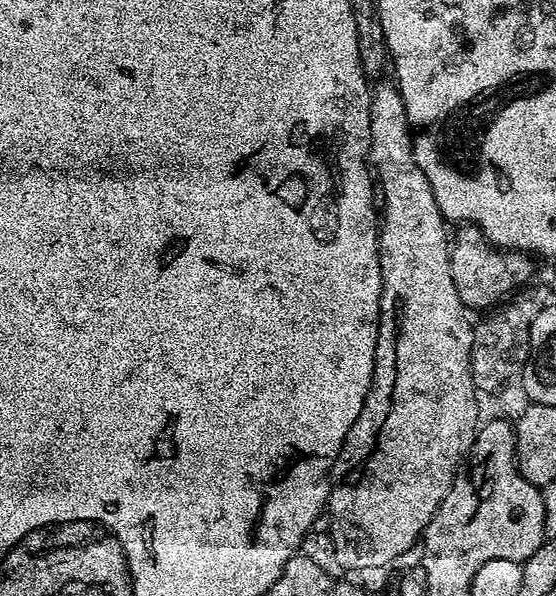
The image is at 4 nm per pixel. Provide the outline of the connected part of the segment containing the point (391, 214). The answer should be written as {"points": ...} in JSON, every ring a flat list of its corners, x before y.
{"points":[[396,84,381,85,372,90,369,98,371,107,371,143,369,144,369,161,372,172,379,182,379,197,385,200,383,205,383,220,379,225,379,240,381,243,381,283,386,290,389,289,401,300,401,313,399,309,399,324,397,327,397,354,395,355,395,387,388,402,389,414,385,417,385,422,381,425,381,434,377,437,377,446,371,449,367,460,364,462,365,474,361,481,354,485,341,485,332,490,329,494,327,506,327,518,329,517,329,537,333,540,333,553,337,556,337,561,345,569,381,569,384,565,389,565,393,557,401,557,409,548,414,548,413,529,424,531,429,525,430,519,437,513,437,508,443,503,447,491,453,486,453,480,457,478,459,466,463,458,468,454,470,447,479,428,477,421,477,398,479,392,472,381,471,351,473,328,471,321,468,321,467,310,463,302,459,299,459,291,455,291,455,279,451,275,451,263,449,262,449,251,451,248,451,233,448,233,447,222,443,214,439,211,439,203,435,203,435,195,431,191,431,183,427,183,427,175,415,163,413,154,413,139,407,119,405,104,397,91]]}

